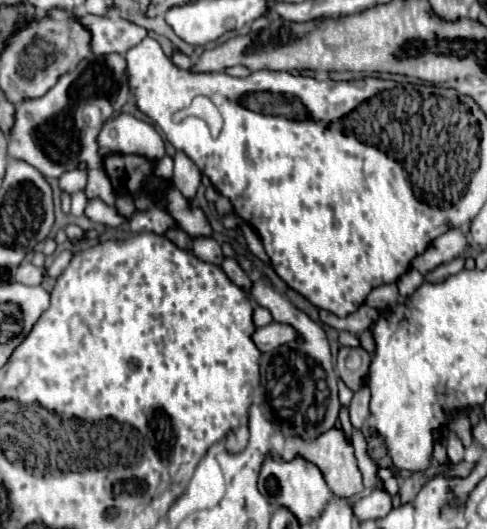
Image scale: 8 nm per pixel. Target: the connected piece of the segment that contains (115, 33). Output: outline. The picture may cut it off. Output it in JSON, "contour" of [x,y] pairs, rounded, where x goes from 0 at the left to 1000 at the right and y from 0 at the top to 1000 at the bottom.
{"contour":[[[164,30],[164,42],[189,60],[193,102],[255,102],[263,91],[283,83],[304,60],[246,30]]]}

